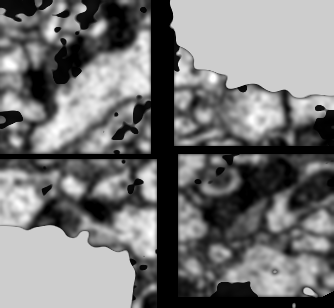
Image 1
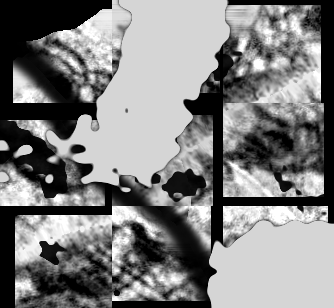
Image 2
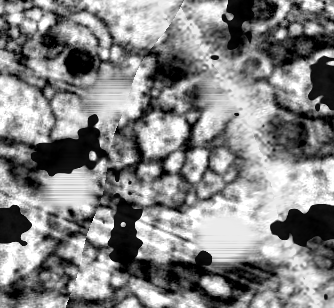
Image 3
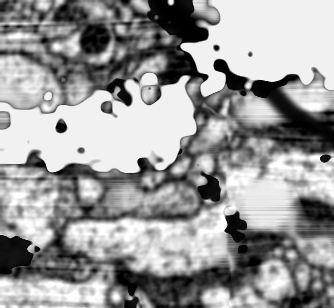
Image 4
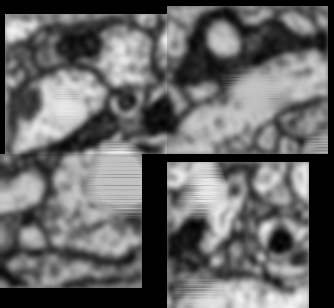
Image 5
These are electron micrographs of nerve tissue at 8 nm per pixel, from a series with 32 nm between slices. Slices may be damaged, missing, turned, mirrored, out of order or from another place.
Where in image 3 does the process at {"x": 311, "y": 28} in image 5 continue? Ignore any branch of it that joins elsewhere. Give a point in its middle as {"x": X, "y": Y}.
{"x": 151, "y": 298}

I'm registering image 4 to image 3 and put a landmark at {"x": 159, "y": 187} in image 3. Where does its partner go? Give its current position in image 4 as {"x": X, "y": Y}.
{"x": 163, "y": 195}

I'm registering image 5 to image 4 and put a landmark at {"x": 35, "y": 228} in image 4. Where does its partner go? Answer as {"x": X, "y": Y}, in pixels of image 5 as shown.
{"x": 68, "y": 185}

